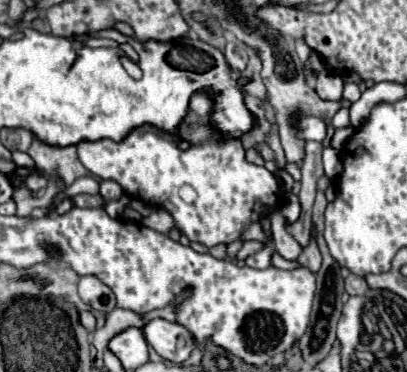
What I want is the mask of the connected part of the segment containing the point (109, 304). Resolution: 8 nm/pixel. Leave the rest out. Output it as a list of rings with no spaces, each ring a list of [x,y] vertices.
[[[86,275],[78,283],[78,293],[84,303],[88,303],[92,309],[108,313],[116,307],[116,295],[112,295],[112,289],[104,285],[94,275]]]

